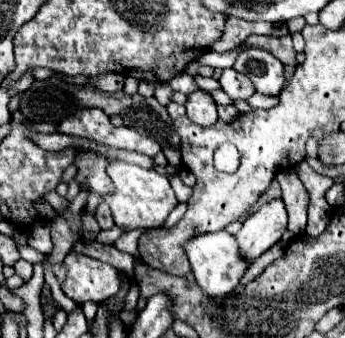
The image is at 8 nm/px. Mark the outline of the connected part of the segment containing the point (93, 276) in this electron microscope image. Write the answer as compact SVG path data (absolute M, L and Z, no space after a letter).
M67 254L65 264L67 280L63 284L63 292L77 304L89 300L101 304L105 298L113 296L119 290L119 270L109 264L83 254Z

